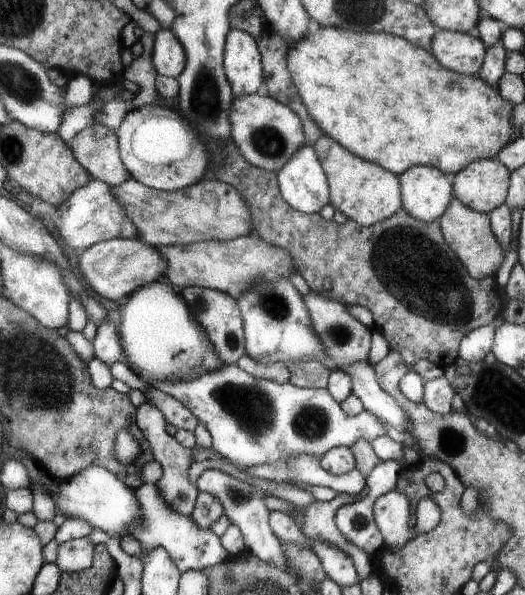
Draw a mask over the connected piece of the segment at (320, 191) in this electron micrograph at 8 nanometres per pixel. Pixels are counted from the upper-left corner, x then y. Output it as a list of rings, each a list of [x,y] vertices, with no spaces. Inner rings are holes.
[[[311,144],[303,146],[277,174],[282,198],[295,211],[319,213],[330,203],[329,178]]]

